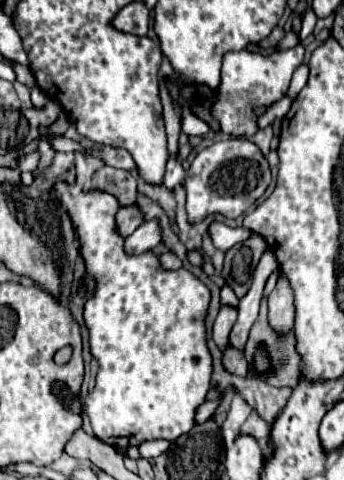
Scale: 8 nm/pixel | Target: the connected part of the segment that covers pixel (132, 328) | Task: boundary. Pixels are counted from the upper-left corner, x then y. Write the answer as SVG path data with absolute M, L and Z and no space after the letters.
M57 181L51 193L61 201L73 223L73 231L79 241L79 253L85 259L85 275L95 279L95 293L85 301L83 317L89 329L91 353L99 361L97 385L85 397L85 401L77 399L71 403L71 409L83 411L85 405L95 437L113 447L127 449L131 445L141 445L143 441L153 439L175 441L179 435L189 433L195 425L197 407L205 403L211 385L213 359L205 333L211 291L187 269L163 269L159 257L153 251L127 255L123 247L125 239L117 235L115 215L119 211L119 201L115 195L105 191L79 191L77 195L71 195L71 185L67 181Z

